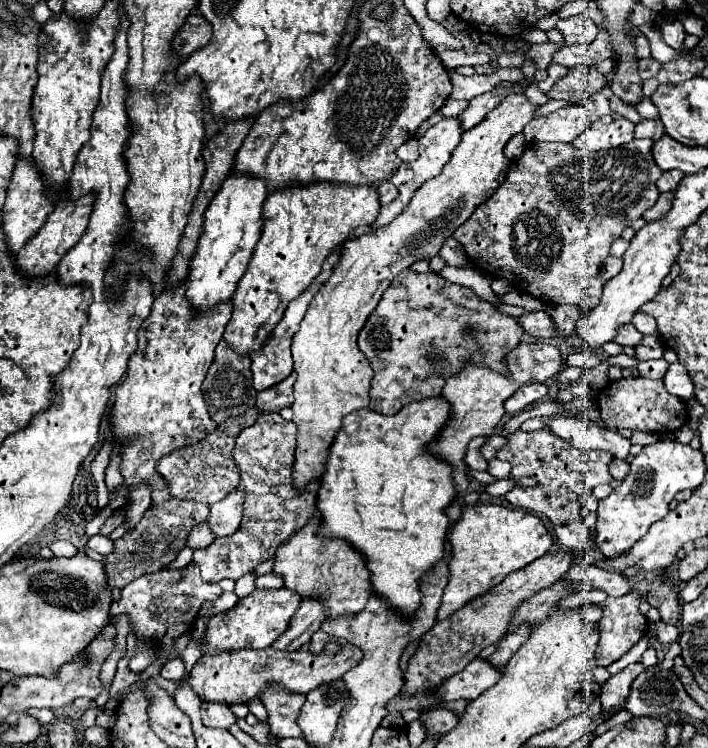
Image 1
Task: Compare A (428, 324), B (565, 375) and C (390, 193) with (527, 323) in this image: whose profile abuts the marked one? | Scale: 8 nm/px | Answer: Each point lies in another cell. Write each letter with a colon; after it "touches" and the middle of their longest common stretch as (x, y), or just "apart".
A: touches (519, 325)
B: apart
C: apart

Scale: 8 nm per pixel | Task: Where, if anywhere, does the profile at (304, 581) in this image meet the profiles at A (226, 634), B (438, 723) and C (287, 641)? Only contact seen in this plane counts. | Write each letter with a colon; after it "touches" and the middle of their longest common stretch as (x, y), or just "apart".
A: touches (294, 590)
B: apart
C: touches (323, 605)

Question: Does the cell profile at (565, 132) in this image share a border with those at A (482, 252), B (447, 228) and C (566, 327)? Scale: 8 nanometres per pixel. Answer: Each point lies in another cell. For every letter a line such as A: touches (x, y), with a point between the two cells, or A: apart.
A: touches (551, 141)
B: touches (526, 124)
C: apart

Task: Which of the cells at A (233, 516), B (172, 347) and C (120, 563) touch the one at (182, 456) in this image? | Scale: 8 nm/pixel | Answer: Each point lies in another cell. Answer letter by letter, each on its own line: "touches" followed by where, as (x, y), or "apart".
A: touches (225, 496)
B: touches (178, 449)
C: touches (191, 500)

